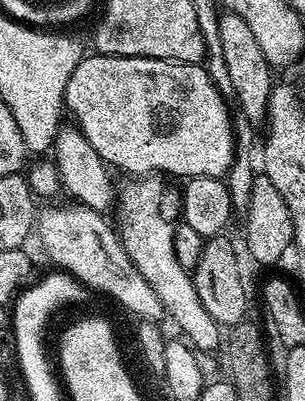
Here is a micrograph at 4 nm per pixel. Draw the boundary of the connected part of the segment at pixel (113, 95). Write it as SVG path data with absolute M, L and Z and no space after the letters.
M88 54L85 55L83 60L78 62L78 66L74 66L74 74L70 74L70 82L66 82L66 90L64 91L64 106L67 115L72 115L71 118L74 124L79 128L82 134L86 138L86 142L90 144L97 151L98 155L104 160L106 165L111 166L113 169L115 167L120 172L128 172L129 177L139 178L142 176L150 176L153 174L167 174L169 177L177 178L187 178L189 176L219 176L221 178L227 177L228 171L231 169L232 160L235 158L235 142L233 140L232 123L233 115L228 114L228 104L229 101L222 95L216 88L214 82L211 81L210 74L207 72L204 66L200 64L176 64L173 60L155 60L154 58L142 58L141 56L102 56L99 54Z

